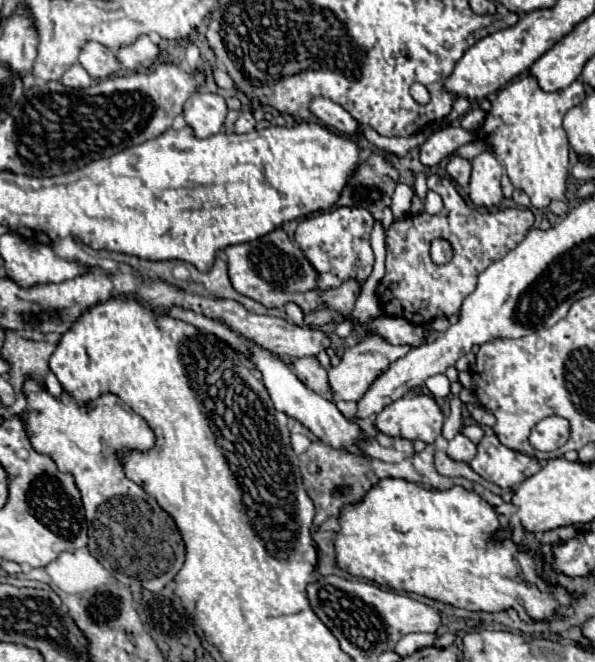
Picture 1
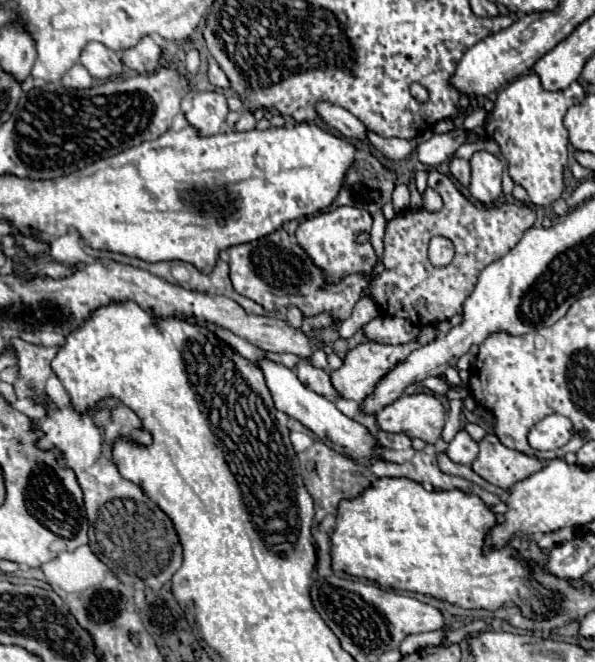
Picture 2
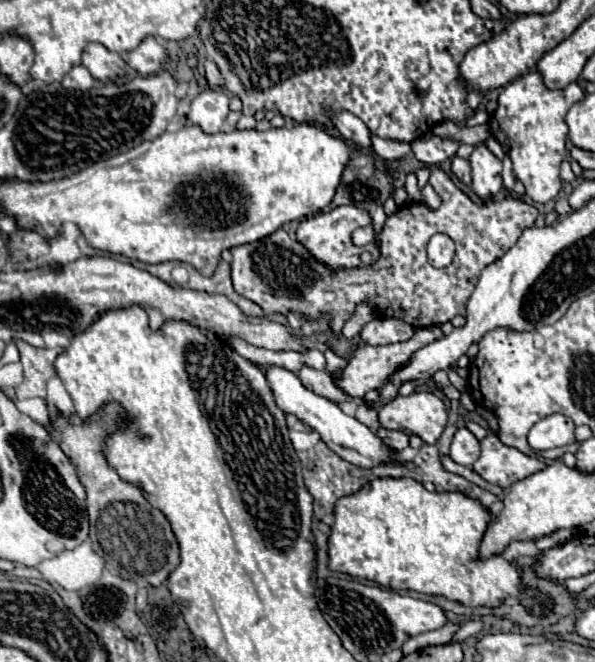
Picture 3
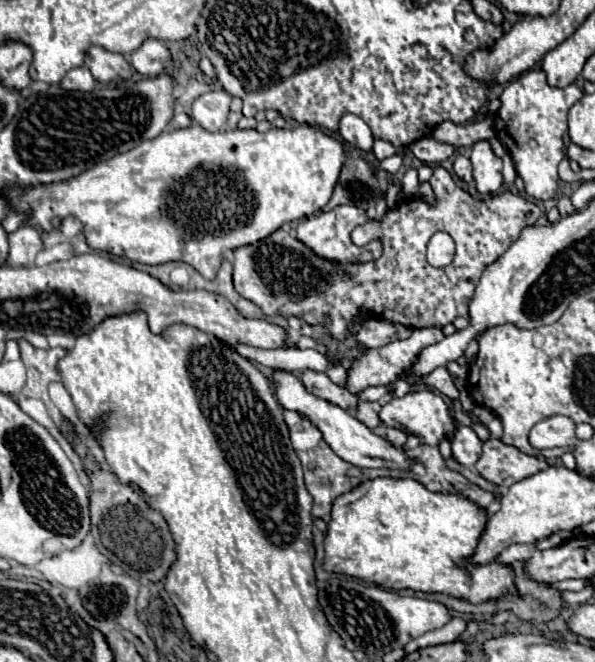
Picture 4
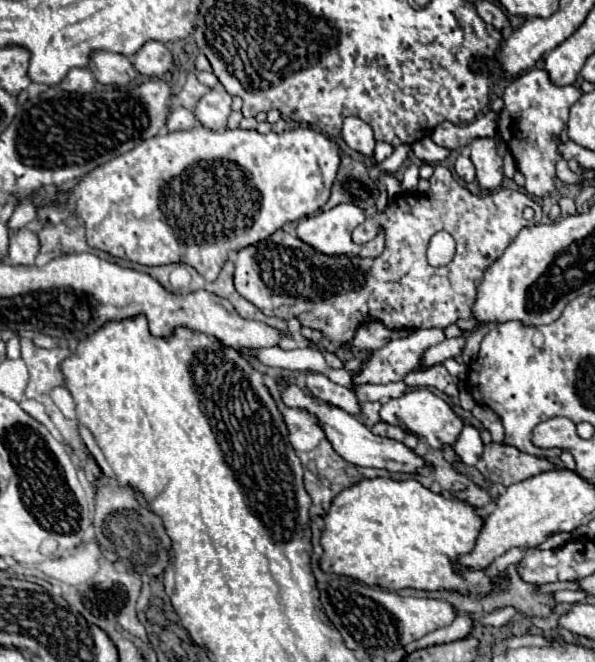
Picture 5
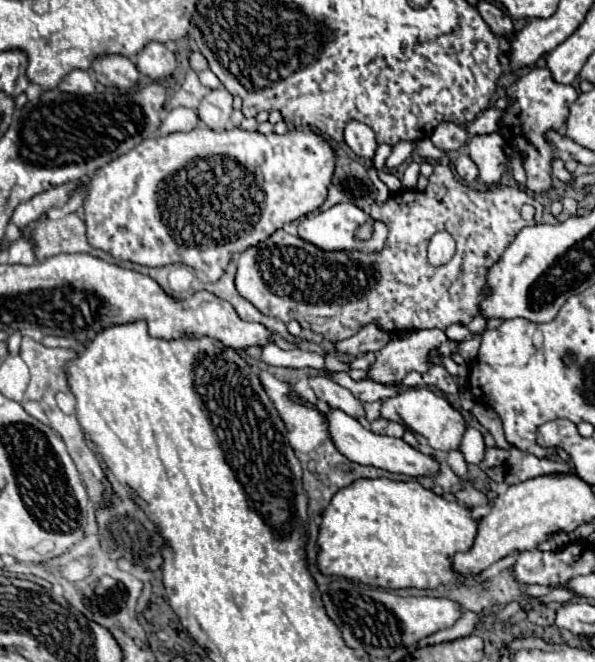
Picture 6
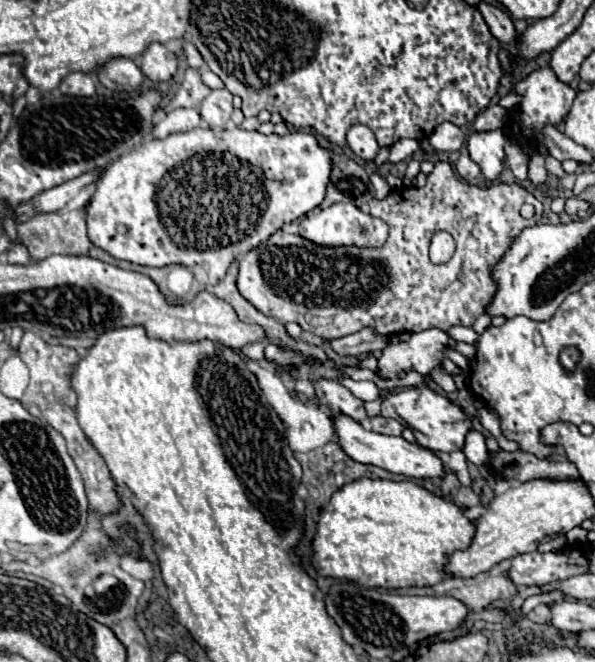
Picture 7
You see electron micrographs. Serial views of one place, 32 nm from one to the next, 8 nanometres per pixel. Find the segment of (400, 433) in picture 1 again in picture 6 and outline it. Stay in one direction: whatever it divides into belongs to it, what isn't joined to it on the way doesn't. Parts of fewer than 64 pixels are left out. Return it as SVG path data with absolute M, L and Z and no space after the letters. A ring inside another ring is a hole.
M412 388L400 392L400 396L388 398L388 402L382 404L382 418L390 422L404 422L404 426L424 438L428 438L428 444L434 446L436 450L448 452L456 450L460 444L460 438L466 428L466 420L458 410L454 410L442 396L434 394L430 388Z

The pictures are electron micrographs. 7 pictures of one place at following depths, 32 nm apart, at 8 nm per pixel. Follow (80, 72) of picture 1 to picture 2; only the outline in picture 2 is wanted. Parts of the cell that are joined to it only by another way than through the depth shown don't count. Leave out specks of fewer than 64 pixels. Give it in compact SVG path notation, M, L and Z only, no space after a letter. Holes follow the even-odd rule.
M74 64L62 78L62 84L66 88L90 88L94 78L88 74L88 70L82 64Z

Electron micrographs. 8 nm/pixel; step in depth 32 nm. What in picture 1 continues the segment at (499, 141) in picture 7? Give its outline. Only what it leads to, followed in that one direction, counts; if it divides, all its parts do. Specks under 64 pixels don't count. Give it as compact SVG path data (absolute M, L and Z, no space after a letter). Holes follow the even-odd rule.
M482 152L472 160L472 178L470 178L468 196L474 206L492 208L502 204L504 200L500 188L502 174L504 174L502 164L490 152Z

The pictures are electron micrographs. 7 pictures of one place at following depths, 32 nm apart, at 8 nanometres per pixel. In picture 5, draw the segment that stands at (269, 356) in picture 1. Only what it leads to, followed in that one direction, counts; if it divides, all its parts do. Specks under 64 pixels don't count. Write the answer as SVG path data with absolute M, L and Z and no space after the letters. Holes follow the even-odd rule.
M284 376L282 378L282 392L280 392L280 398L286 406L290 408L300 408L300 410L306 410L308 414L312 414L318 422L320 422L320 428L324 430L328 442L332 444L332 448L344 458L348 460L350 464L356 464L356 466L366 466L366 468L386 468L390 472L410 472L414 474L420 466L426 466L424 460L420 456L416 456L410 448L406 448L402 442L390 442L390 438L382 438L382 436L376 436L370 432L370 428L366 428L356 416L344 412L342 408L338 406L332 406L332 404L326 404L326 402L320 402L318 398L312 398L308 396L300 386L298 382L292 378L292 376Z

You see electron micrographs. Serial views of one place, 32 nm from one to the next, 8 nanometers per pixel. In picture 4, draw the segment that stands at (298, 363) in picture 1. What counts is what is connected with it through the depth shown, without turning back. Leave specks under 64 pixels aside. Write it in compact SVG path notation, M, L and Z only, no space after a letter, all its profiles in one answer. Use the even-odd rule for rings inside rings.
M302 370L300 374L302 384L312 392L318 394L320 398L326 398L328 402L334 402L336 406L356 406L356 398L352 394L346 394L346 388L334 384L324 372L316 370Z

